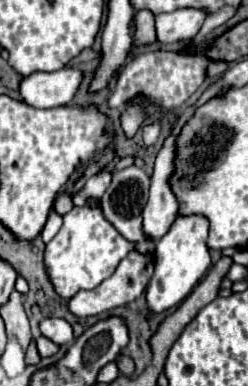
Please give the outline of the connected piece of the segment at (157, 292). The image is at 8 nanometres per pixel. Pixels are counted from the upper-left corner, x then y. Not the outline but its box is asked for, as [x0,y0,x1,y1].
[146,216,210,314]

